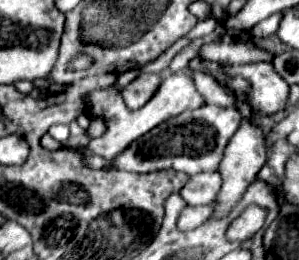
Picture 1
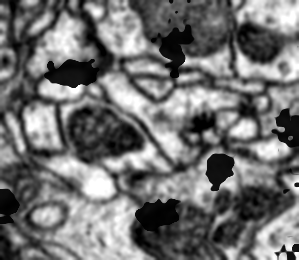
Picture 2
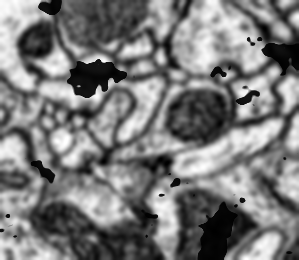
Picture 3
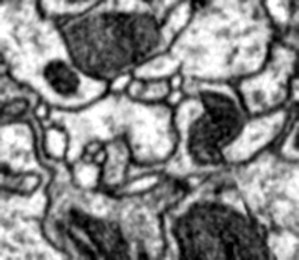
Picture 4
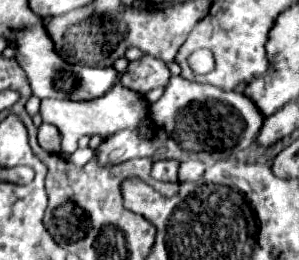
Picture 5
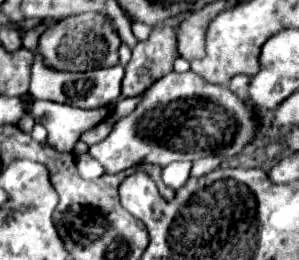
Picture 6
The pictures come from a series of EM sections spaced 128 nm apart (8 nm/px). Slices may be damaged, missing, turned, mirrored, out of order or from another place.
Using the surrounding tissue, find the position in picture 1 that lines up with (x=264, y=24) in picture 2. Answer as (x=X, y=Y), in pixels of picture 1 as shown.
(x=34, y=24)

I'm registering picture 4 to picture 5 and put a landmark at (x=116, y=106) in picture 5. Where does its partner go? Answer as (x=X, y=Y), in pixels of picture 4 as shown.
(x=122, y=116)

